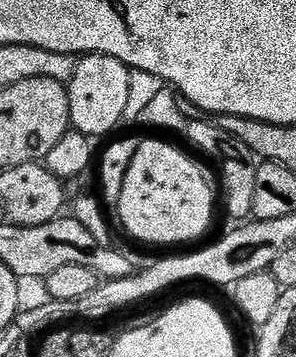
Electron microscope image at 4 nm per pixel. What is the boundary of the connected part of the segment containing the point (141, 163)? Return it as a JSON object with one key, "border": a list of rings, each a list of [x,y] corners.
{"border":[[[140,140],[137,155],[129,163],[129,175],[125,175],[125,187],[121,187],[119,221],[129,236],[151,245],[183,245],[195,241],[210,231],[215,217],[217,193],[213,185],[212,189],[202,167],[177,146],[167,141]]]}

